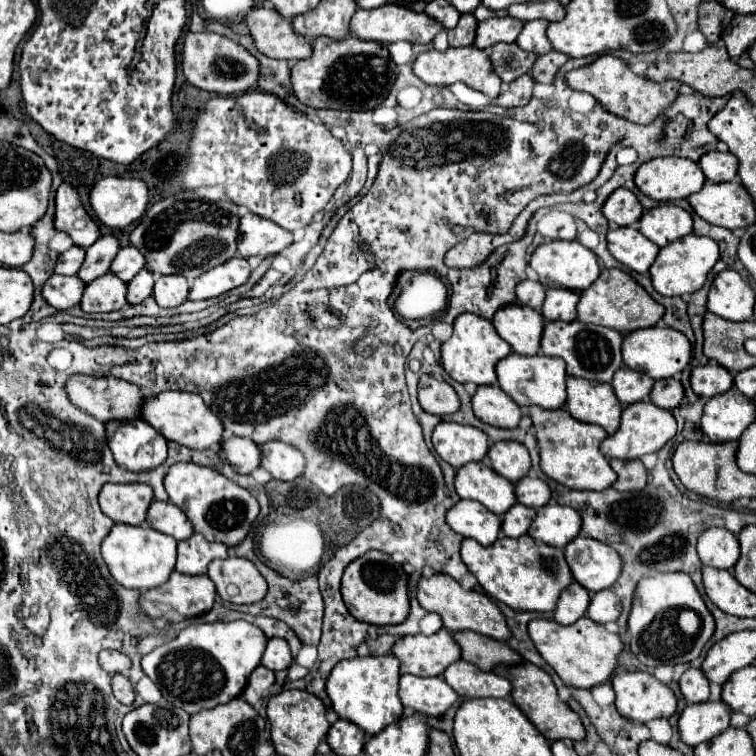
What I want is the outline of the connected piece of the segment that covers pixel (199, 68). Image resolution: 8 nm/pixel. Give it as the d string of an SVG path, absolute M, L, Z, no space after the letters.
M202 31L186 35L182 51L182 71L188 83L192 83L194 87L222 95L234 95L234 93L246 93L248 89L256 87L260 77L260 63L248 49L232 41L230 37L212 31Z

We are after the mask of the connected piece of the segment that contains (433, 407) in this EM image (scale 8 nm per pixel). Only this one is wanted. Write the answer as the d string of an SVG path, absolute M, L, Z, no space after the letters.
M422 375L418 383L418 401L426 413L432 415L448 415L456 413L460 407L456 391L446 383L432 375Z

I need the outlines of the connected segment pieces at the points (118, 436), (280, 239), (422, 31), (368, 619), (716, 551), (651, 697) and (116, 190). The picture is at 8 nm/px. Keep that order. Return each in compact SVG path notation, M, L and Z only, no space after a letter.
M114 421L106 423L108 447L114 461L128 471L148 471L164 463L166 439L148 423Z
M252 211L240 213L240 241L238 253L242 257L252 255L276 255L294 241L292 231L284 231L280 225L252 215Z
M384 5L378 9L358 9L352 17L350 23L350 31L352 35L366 39L366 41L378 41L384 45L390 45L394 41L410 41L410 43L430 43L434 39L436 33L440 33L444 27L440 27L440 23L436 23L436 19L432 19L426 13L416 13L412 9L406 7L396 7L396 5Z
M368 551L354 559L342 575L342 597L350 615L370 625L396 625L408 617L408 581L406 573L392 563L390 555L380 551Z
M722 527L704 531L698 539L698 557L702 565L716 569L732 569L738 561L740 547L738 537Z
M620 671L612 677L616 693L616 709L620 715L646 723L656 717L670 717L676 711L672 689L644 671Z
M104 177L94 185L90 203L104 225L124 229L144 215L148 205L148 185L142 179Z

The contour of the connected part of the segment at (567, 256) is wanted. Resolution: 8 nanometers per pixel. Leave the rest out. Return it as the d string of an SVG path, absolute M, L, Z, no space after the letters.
M576 239L574 241L550 241L550 243L538 245L536 251L532 253L530 267L540 275L540 283L544 287L564 287L564 289L572 289L572 291L584 291L584 289L576 289L576 287L588 289L600 275L594 251L586 249Z

